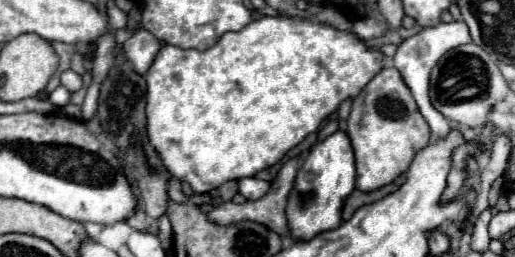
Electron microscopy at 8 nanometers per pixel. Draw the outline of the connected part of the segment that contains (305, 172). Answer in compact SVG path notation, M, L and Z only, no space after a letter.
M334 132L326 140L318 142L304 164L300 166L294 188L288 196L286 218L292 240L312 240L320 232L334 230L342 224L342 204L346 196L354 190L356 170L354 170L354 152L350 140L344 132Z

